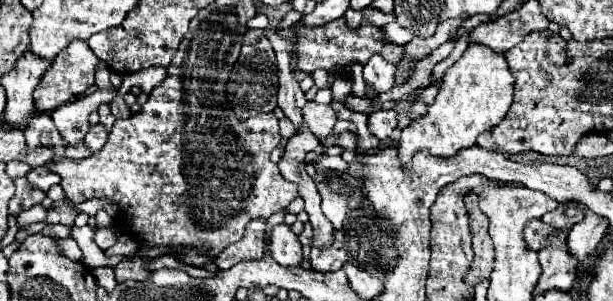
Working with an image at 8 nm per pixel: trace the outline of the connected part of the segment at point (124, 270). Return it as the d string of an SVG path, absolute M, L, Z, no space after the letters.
M132 258L132 260L124 260L120 262L114 270L116 270L116 280L124 282L124 280L146 280L150 276L150 272L146 270L146 264L150 260L142 260L142 258Z

